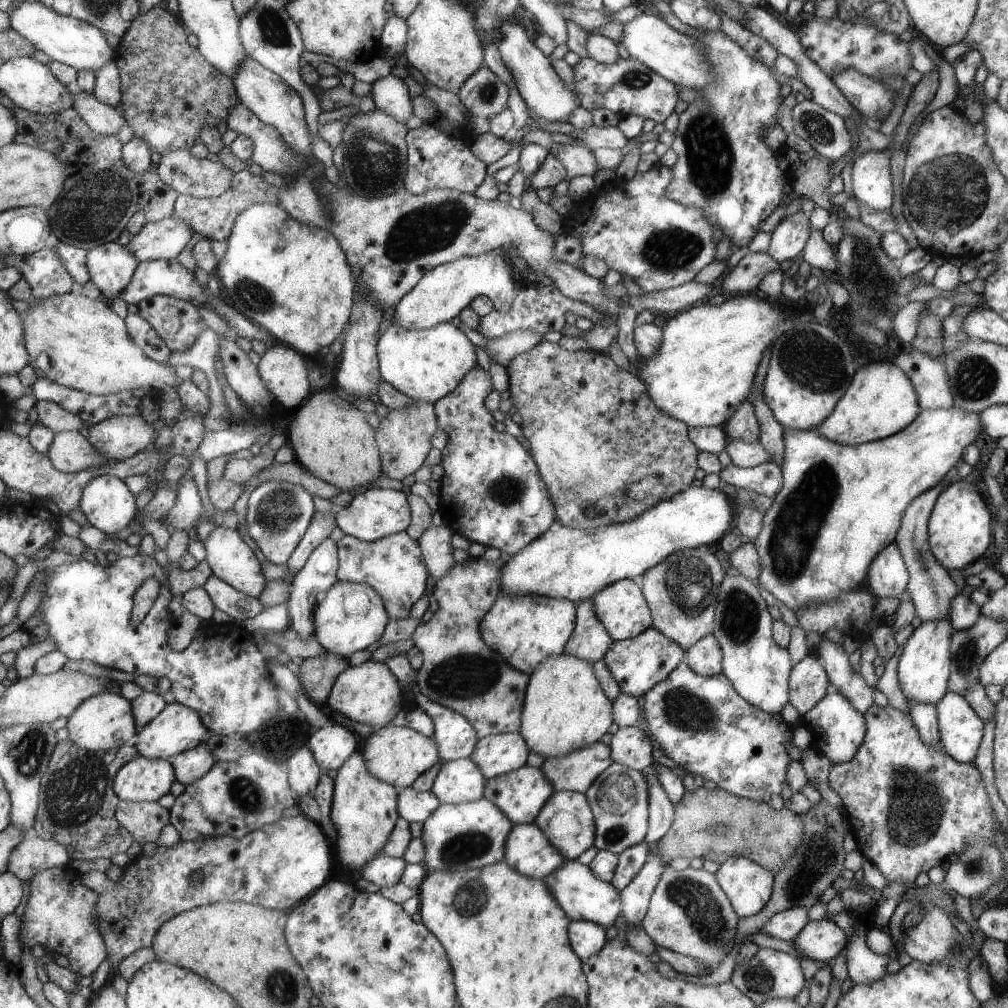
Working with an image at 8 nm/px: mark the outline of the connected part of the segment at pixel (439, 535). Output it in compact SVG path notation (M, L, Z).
M446 524L431 525L419 538L430 576L435 581L442 579L457 564L451 546L453 534Z

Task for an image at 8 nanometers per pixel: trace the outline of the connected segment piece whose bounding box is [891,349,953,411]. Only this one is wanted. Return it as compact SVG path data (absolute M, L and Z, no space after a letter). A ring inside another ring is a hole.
M917 349L895 356L891 362L908 375L920 410L949 408L952 402L943 355L932 357Z

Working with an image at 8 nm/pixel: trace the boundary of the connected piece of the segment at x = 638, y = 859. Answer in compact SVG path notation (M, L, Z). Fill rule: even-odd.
M643 840L618 854L619 858L616 863L615 874L610 879L614 889L620 891L628 882L631 882L631 879L646 861L648 845Z

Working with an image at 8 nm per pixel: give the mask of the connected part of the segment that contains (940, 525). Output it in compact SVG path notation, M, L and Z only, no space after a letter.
M954 481L945 487L935 499L928 516L928 543L945 570L961 570L971 562L982 558L991 542L991 516L989 510L971 483Z

